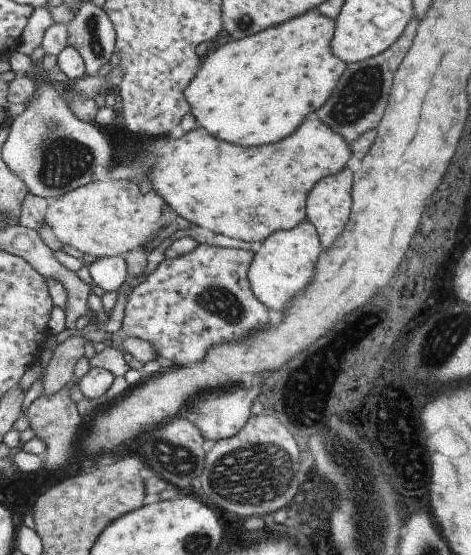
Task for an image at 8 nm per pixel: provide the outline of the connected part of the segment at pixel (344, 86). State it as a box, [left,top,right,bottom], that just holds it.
[315,16,417,144]

